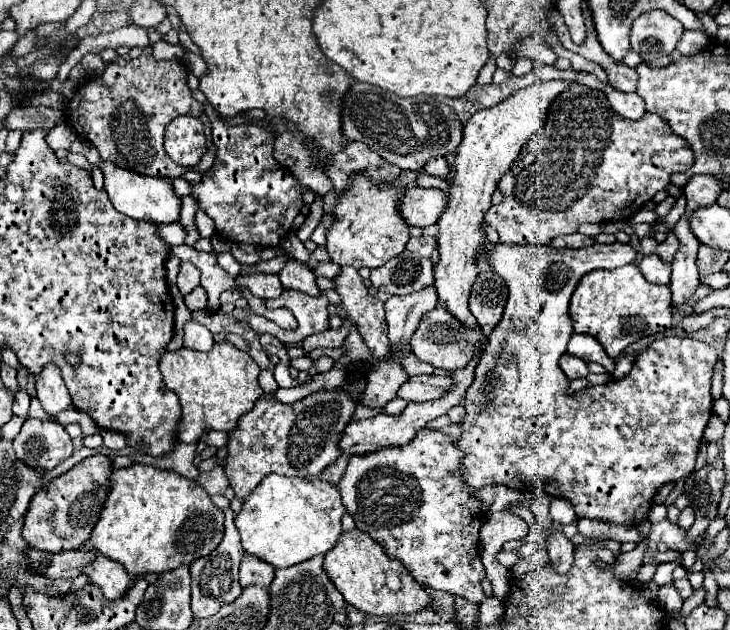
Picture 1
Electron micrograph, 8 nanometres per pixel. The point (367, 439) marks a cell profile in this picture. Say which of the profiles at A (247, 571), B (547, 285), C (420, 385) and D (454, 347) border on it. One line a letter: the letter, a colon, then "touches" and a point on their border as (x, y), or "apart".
A: apart
B: touches (472, 382)
C: touches (439, 397)
D: touches (465, 365)

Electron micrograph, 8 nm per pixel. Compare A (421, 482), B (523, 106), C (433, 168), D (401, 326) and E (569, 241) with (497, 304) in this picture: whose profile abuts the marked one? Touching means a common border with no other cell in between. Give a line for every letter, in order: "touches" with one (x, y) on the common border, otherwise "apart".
A: apart
B: touches (468, 300)
C: apart
D: apart
E: apart

